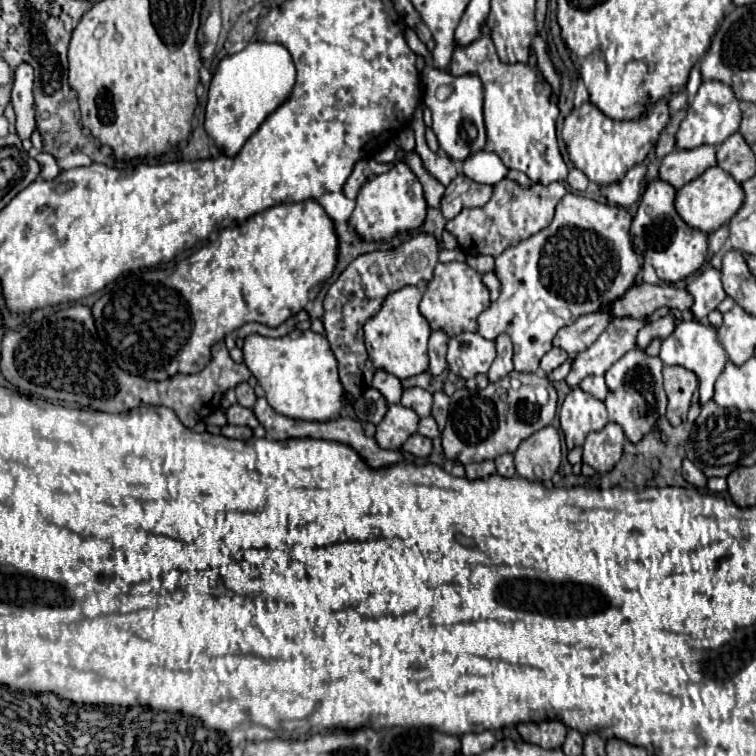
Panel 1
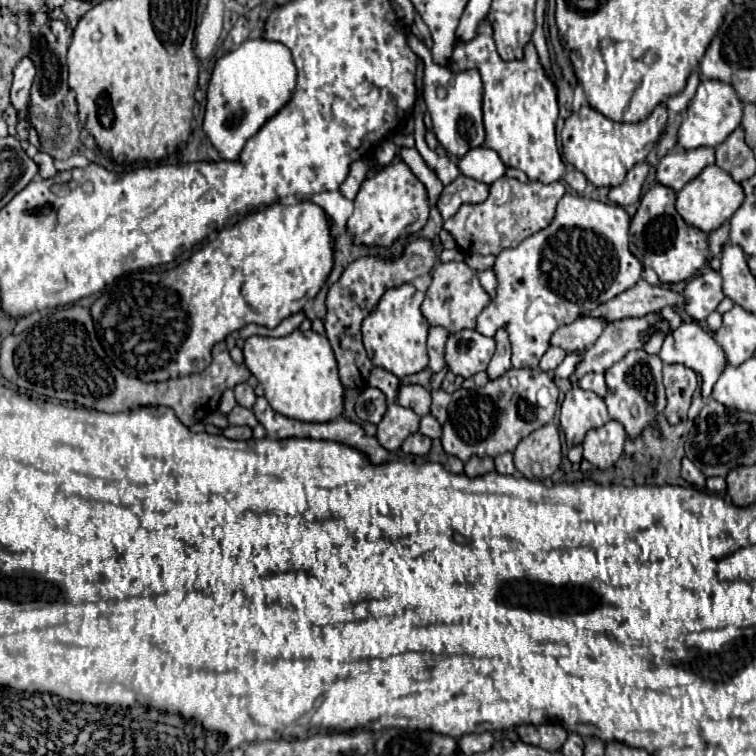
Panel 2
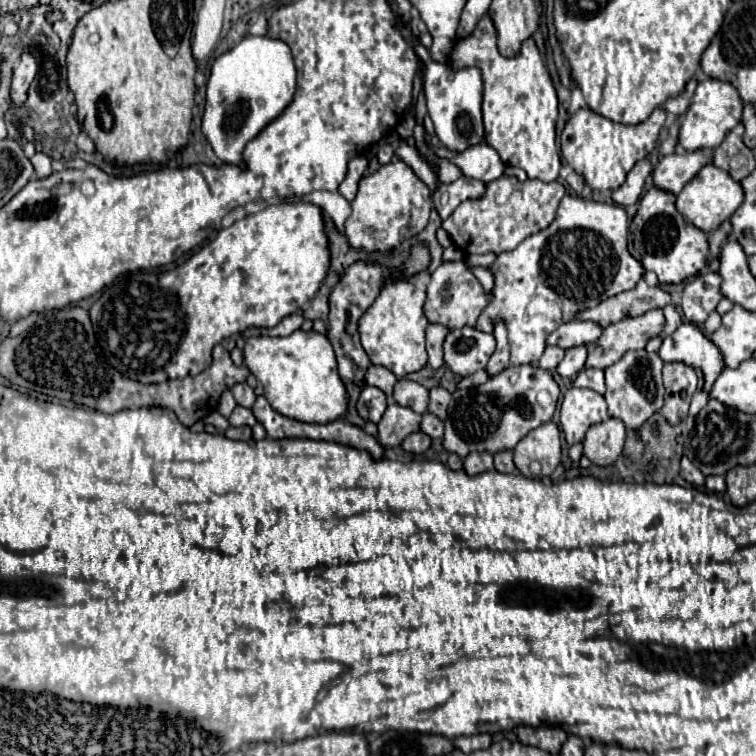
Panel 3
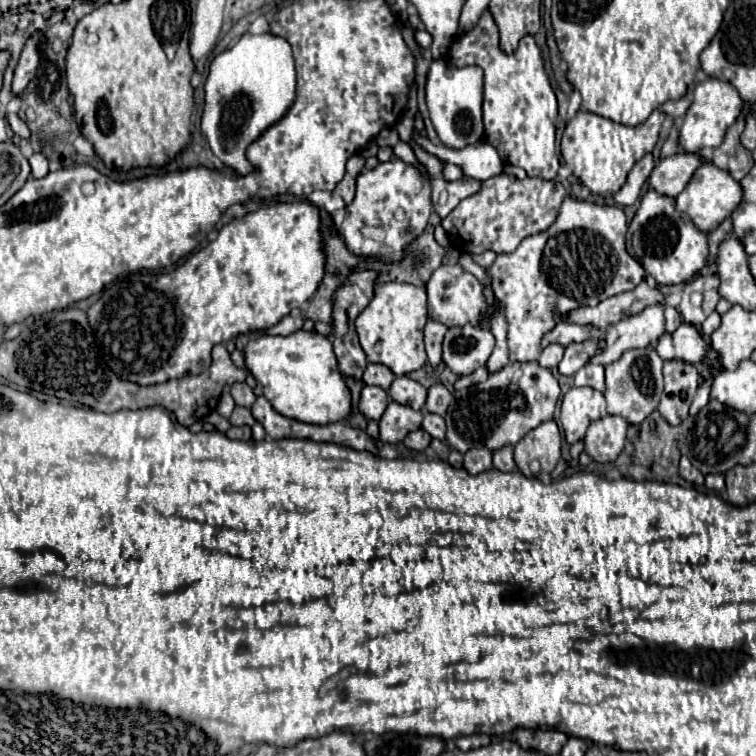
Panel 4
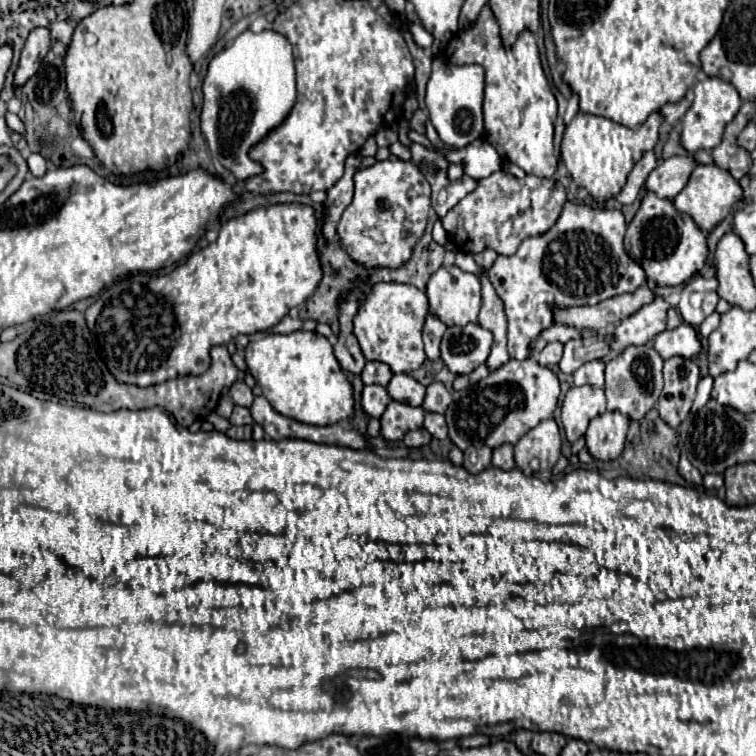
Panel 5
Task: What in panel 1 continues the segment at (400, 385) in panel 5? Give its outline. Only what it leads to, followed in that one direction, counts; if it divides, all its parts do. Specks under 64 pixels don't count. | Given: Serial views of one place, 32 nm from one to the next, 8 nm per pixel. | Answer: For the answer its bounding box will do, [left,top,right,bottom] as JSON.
[400,386,432,418]

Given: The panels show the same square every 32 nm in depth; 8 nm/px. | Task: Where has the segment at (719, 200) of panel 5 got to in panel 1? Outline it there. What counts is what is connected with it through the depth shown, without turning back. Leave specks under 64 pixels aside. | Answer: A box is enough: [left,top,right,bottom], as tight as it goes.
[676,166,744,232]

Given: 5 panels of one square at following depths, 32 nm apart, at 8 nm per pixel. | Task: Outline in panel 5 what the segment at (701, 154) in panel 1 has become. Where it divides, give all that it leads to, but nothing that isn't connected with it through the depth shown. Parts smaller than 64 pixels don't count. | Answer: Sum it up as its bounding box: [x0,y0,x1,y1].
[646,156,696,198]

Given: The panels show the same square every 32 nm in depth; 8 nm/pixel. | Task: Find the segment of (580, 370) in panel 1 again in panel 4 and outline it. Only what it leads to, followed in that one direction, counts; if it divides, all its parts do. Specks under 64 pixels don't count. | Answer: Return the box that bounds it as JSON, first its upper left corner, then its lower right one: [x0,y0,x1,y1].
[590,304,666,364]

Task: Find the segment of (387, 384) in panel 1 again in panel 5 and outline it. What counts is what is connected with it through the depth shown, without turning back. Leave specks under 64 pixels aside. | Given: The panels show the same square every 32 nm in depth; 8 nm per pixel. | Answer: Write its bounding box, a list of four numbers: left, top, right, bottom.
[360,360,392,386]

